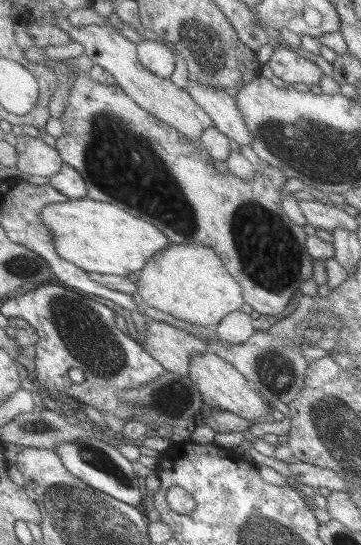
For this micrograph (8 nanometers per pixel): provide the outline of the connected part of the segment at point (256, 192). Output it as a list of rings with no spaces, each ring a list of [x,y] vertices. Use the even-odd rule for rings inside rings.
[[[80,70],[72,71],[74,71],[75,82],[72,90],[70,90],[70,96],[68,96],[68,108],[66,108],[66,112],[61,117],[66,133],[56,139],[55,147],[60,152],[62,160],[67,165],[78,169],[81,175],[85,177],[86,184],[88,184],[89,188],[87,197],[94,200],[102,200],[104,203],[118,203],[118,207],[126,207],[126,211],[133,213],[140,219],[145,219],[153,223],[156,227],[165,231],[173,243],[198,243],[206,247],[212,247],[221,256],[221,260],[225,263],[229,272],[238,280],[238,283],[241,283],[245,303],[251,306],[253,311],[258,311],[258,313],[262,313],[263,315],[278,315],[282,313],[286,309],[288,301],[292,299],[292,295],[300,290],[304,283],[312,279],[312,273],[314,273],[312,269],[314,269],[316,260],[309,254],[306,247],[309,235],[304,232],[302,227],[294,223],[284,211],[282,202],[284,197],[282,197],[282,191],[280,189],[282,189],[282,185],[286,181],[285,173],[278,168],[274,168],[272,165],[268,168],[266,166],[256,166],[256,176],[252,180],[242,180],[241,177],[234,176],[230,173],[218,173],[216,167],[214,167],[214,159],[203,146],[202,141],[188,139],[176,127],[164,123],[157,116],[145,111],[144,108],[139,107],[134,102],[134,99],[131,99],[120,87],[106,86],[105,84],[97,83],[96,80],[92,80],[92,77],[85,72],[80,72]]]

